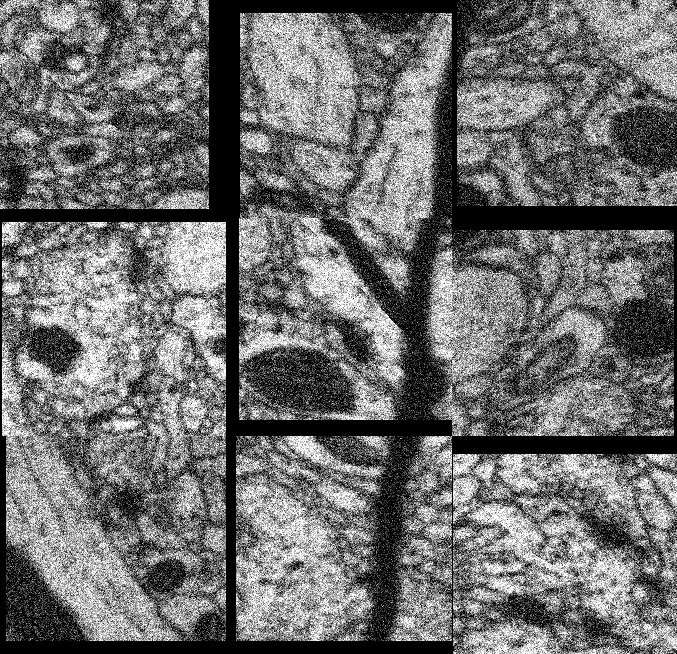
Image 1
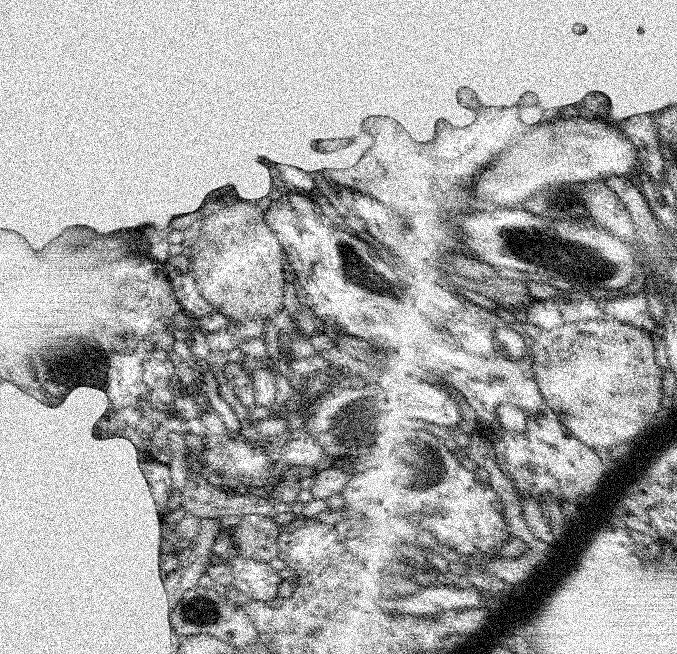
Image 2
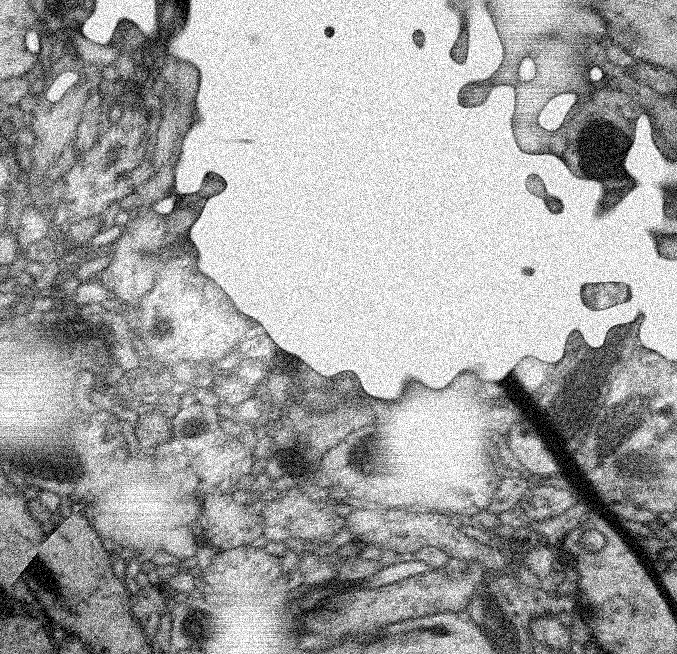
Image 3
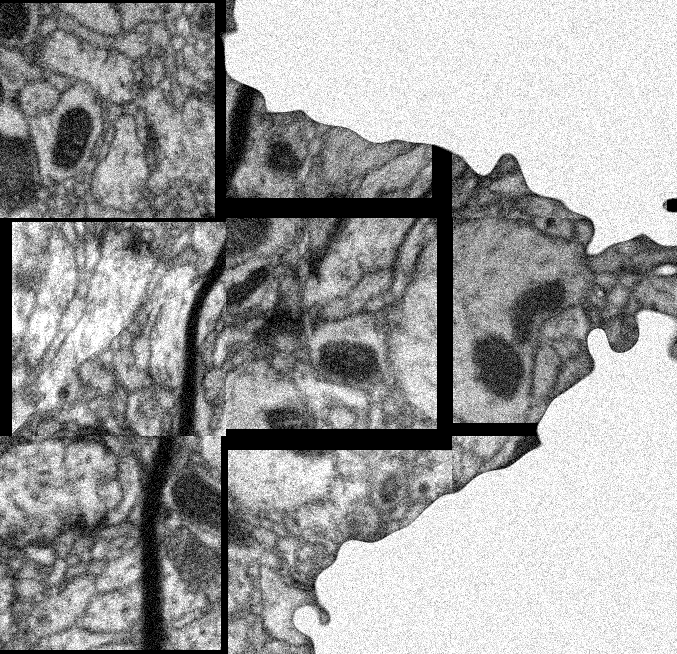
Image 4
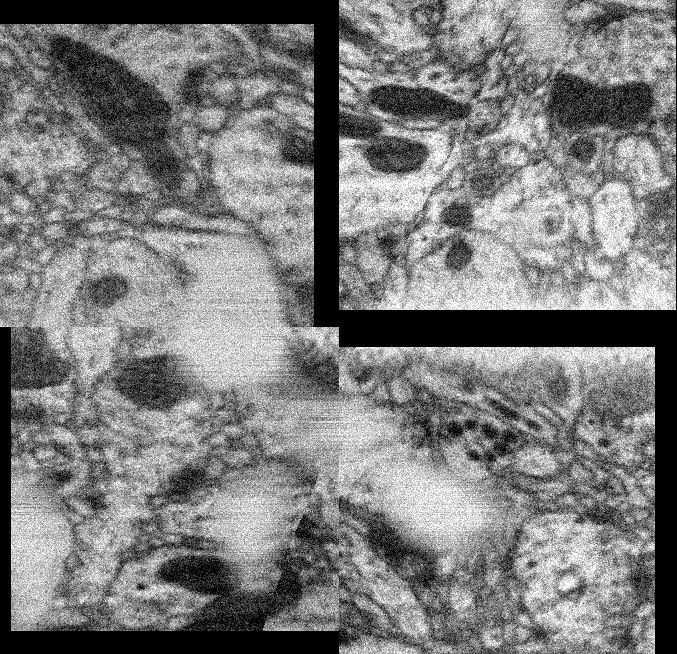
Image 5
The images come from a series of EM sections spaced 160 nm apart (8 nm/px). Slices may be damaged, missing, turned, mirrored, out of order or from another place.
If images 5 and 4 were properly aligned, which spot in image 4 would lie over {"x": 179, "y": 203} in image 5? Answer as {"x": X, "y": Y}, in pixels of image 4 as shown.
{"x": 456, "y": 204}

